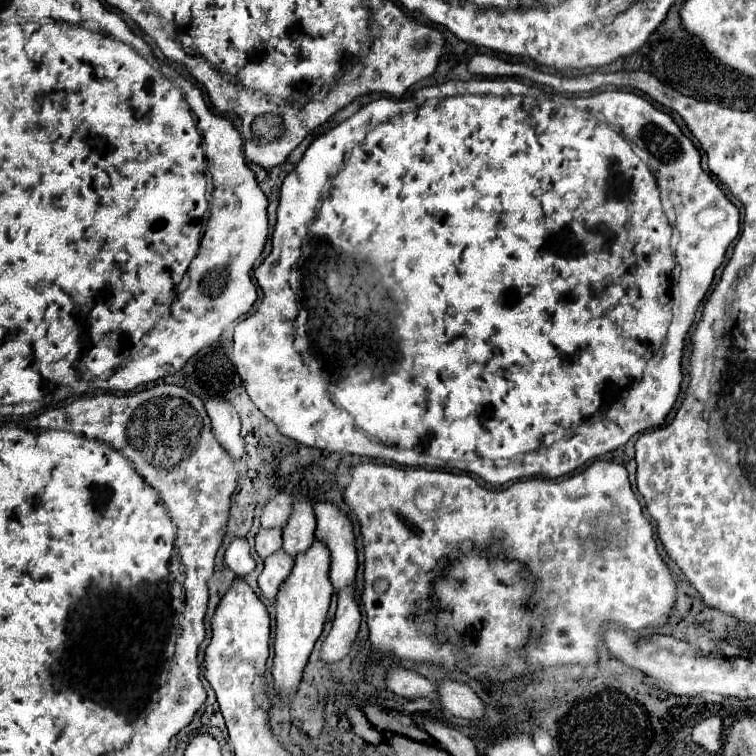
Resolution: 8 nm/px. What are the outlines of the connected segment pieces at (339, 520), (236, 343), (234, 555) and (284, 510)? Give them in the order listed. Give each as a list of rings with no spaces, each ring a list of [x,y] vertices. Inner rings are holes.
[[[325,498],[315,500],[315,516],[317,516],[317,532],[315,536],[325,542],[331,550],[331,570],[329,578],[335,590],[345,588],[355,580],[357,572],[357,548],[355,534],[349,516],[337,508],[333,502]]]
[[[509,77],[509,78],[494,78],[494,79],[491,79],[491,80],[489,80],[489,79],[488,79],[488,78],[484,78],[484,79],[482,79],[482,78],[473,78],[473,79],[471,79],[471,80],[469,80],[469,81],[460,81],[460,80],[457,80],[457,81],[456,81],[456,80],[451,80],[451,81],[448,81],[448,82],[445,82],[445,83],[442,83],[442,84],[433,84],[433,85],[430,85],[430,86],[426,86],[426,87],[423,87],[423,88],[421,88],[421,89],[419,89],[419,90],[417,90],[417,91],[416,91],[416,92],[415,92],[415,94],[413,94],[413,96],[409,96],[409,98],[401,98],[401,100],[395,100],[395,98],[379,98],[379,100],[375,100],[375,102],[371,102],[371,104],[367,104],[367,106],[363,106],[363,108],[361,108],[361,110],[359,110],[359,112],[355,112],[355,114],[353,114],[353,116],[351,116],[351,118],[347,118],[347,120],[343,120],[343,122],[341,122],[341,124],[337,124],[337,126],[335,126],[335,128],[331,128],[331,130],[329,130],[329,132],[325,132],[325,134],[321,134],[321,136],[319,136],[319,138],[315,138],[315,140],[313,140],[313,142],[311,142],[311,146],[309,146],[309,148],[307,148],[307,152],[305,152],[305,154],[303,154],[303,158],[301,158],[301,162],[299,162],[299,164],[297,164],[297,166],[295,166],[295,170],[293,170],[293,172],[291,172],[291,174],[289,174],[289,176],[287,176],[287,178],[285,178],[285,180],[283,180],[283,186],[281,186],[281,198],[279,198],[279,208],[277,208],[277,224],[275,224],[275,232],[273,232],[273,238],[271,238],[271,242],[273,242],[273,250],[271,250],[271,254],[269,254],[269,256],[267,256],[267,258],[265,258],[265,260],[263,260],[263,262],[261,262],[261,266],[259,266],[259,268],[257,268],[257,270],[255,270],[255,278],[257,278],[257,282],[259,282],[259,286],[261,286],[261,290],[263,290],[263,300],[261,300],[261,304],[259,304],[259,306],[257,306],[257,312],[255,312],[255,314],[251,314],[251,316],[245,316],[245,318],[243,318],[243,320],[239,320],[239,322],[237,322],[237,326],[235,326],[235,334],[233,334],[233,364],[235,364],[235,368],[237,368],[237,374],[239,374],[239,376],[241,376],[241,380],[243,380],[243,386],[245,386],[245,390],[247,390],[247,394],[249,394],[249,396],[251,396],[251,400],[253,400],[253,402],[255,402],[255,406],[257,406],[257,408],[259,408],[259,410],[261,410],[261,412],[263,412],[263,414],[265,414],[265,416],[267,416],[267,418],[269,418],[269,420],[271,420],[271,422],[273,422],[273,424],[275,424],[275,426],[277,426],[277,428],[279,428],[279,432],[281,432],[281,434],[283,434],[283,436],[287,436],[287,438],[293,438],[293,440],[295,440],[295,442],[299,442],[299,444],[305,444],[305,446],[313,446],[313,448],[321,448],[321,450],[329,450],[329,452],[343,452],[343,454],[357,454],[357,456],[371,456],[371,458],[383,458],[383,459],[385,459],[385,460],[391,460],[391,462],[397,462],[397,464],[401,464],[401,466],[418,466],[418,467],[423,467],[423,468],[432,468],[432,469],[437,469],[437,468],[439,468],[439,469],[441,469],[441,470],[445,470],[445,471],[449,471],[449,472],[466,472],[466,473],[467,473],[467,474],[477,474],[477,476],[481,476],[481,478],[483,478],[483,480],[485,480],[485,482],[489,482],[489,484],[491,484],[491,486],[505,486],[505,484],[509,484],[509,482],[515,482],[515,480],[521,480],[521,478],[559,478],[559,476],[565,476],[565,474],[569,474],[569,472],[573,472],[573,470],[577,470],[577,468],[581,468],[581,466],[583,466],[583,464],[585,464],[585,462],[589,462],[589,460],[591,460],[591,458],[597,458],[597,456],[601,456],[601,454],[607,454],[607,452],[611,452],[611,450],[617,450],[617,448],[619,448],[619,446],[623,446],[623,444],[625,444],[625,442],[627,442],[627,440],[629,440],[629,438],[631,438],[631,436],[633,436],[633,434],[637,434],[637,432],[643,432],[643,430],[647,430],[647,428],[656,428],[656,427],[658,427],[658,426],[661,426],[661,425],[662,425],[662,424],[663,424],[663,423],[664,423],[664,422],[665,422],[665,419],[666,419],[666,417],[667,417],[667,415],[668,415],[668,414],[669,414],[669,412],[671,412],[671,409],[672,409],[672,408],[673,408],[673,406],[674,406],[674,404],[675,404],[675,402],[677,402],[677,396],[679,396],[679,390],[681,390],[681,380],[683,380],[683,372],[681,372],[681,364],[683,364],[683,354],[685,354],[685,340],[687,340],[687,332],[689,332],[689,328],[691,328],[691,324],[693,324],[693,320],[695,320],[695,312],[697,312],[697,308],[699,308],[699,304],[701,304],[701,302],[703,302],[703,298],[705,298],[705,294],[707,294],[707,290],[709,290],[709,286],[711,286],[711,282],[713,282],[713,274],[715,274],[715,270],[717,270],[717,268],[719,268],[719,266],[721,266],[721,264],[723,264],[723,260],[725,260],[725,252],[727,252],[727,248],[729,248],[729,244],[731,244],[731,242],[733,242],[733,240],[735,240],[735,238],[737,238],[737,234],[739,234],[739,210],[737,210],[737,208],[735,208],[735,204],[731,204],[731,202],[729,202],[729,200],[727,200],[727,196],[725,196],[725,194],[723,194],[723,192],[721,192],[721,188],[719,188],[719,186],[717,186],[717,184],[715,184],[715,182],[713,182],[713,180],[711,180],[711,176],[709,176],[709,174],[707,174],[707,172],[705,172],[705,170],[703,170],[703,168],[701,168],[701,164],[699,164],[699,160],[701,160],[701,158],[699,158],[699,150],[697,150],[697,148],[695,148],[695,144],[693,144],[693,142],[691,142],[691,140],[689,140],[689,138],[687,138],[687,136],[685,136],[685,134],[683,134],[683,132],[681,132],[681,128],[679,128],[679,126],[677,126],[677,124],[675,124],[675,120],[673,120],[673,118],[671,118],[671,116],[669,116],[669,114],[667,114],[667,112],[661,112],[661,110],[657,110],[657,108],[655,108],[655,106],[653,106],[653,104],[651,104],[651,102],[649,102],[649,100],[645,100],[645,98],[643,98],[643,96],[639,96],[639,94],[633,94],[633,92],[625,92],[625,91],[624,91],[624,92],[623,92],[623,91],[622,91],[622,90],[621,90],[621,89],[619,89],[619,88],[613,88],[613,87],[606,87],[606,88],[605,88],[605,89],[603,89],[603,90],[601,90],[601,91],[599,91],[599,94],[593,94],[593,96],[587,96],[587,97],[566,97],[566,96],[563,96],[563,95],[557,95],[557,94],[553,94],[553,95],[552,95],[552,94],[551,94],[551,95],[547,95],[547,94],[546,94],[546,93],[545,93],[545,92],[544,92],[544,91],[542,91],[542,90],[541,90],[541,89],[539,89],[539,88],[538,88],[538,87],[534,87],[534,86],[533,86],[533,85],[529,85],[529,86],[530,86],[530,88],[527,88],[527,86],[525,86],[525,83],[524,83],[524,82],[523,82],[523,81],[521,81],[521,80],[519,80],[519,81],[518,81],[518,80],[517,80],[517,79],[514,79],[514,78],[510,78],[510,77]],[[304,238],[311,238],[311,240],[309,240],[309,242],[305,242],[305,244],[329,244],[329,246],[325,246],[325,248],[327,248],[327,252],[303,252],[303,256],[301,256],[301,240],[303,240],[303,239],[304,239]],[[300,256],[301,256],[301,262],[299,262],[299,266],[301,266],[301,292],[303,292],[303,294],[301,294],[301,296],[303,296],[303,298],[305,298],[305,304],[307,304],[307,312],[309,312],[309,324],[313,324],[313,332],[311,332],[311,334],[313,334],[313,340],[315,340],[315,348],[317,348],[317,350],[319,350],[319,358],[321,358],[321,359],[319,359],[319,358],[318,358],[318,357],[317,357],[317,356],[316,356],[316,355],[314,355],[314,354],[312,354],[312,353],[311,353],[311,352],[310,352],[310,350],[309,350],[309,348],[305,348],[305,349],[304,349],[304,350],[300,350],[300,349],[299,349],[299,348],[293,348],[293,342],[294,342],[294,340],[295,340],[295,337],[296,337],[296,333],[295,333],[295,327],[294,327],[294,326],[295,326],[295,321],[296,321],[296,318],[297,318],[297,316],[298,316],[298,312],[299,312],[299,306],[298,306],[298,302],[297,302],[297,300],[296,300],[296,295],[295,295],[295,294],[294,294],[294,292],[293,292],[293,290],[291,290],[291,288],[289,288],[289,274],[291,274],[291,271],[292,271],[292,269],[293,269],[293,267],[294,267],[294,266],[295,266],[295,264],[296,264],[296,262],[297,262],[297,261],[298,261],[298,260],[299,260],[299,258],[300,258]],[[329,262],[333,262],[333,266],[335,266],[335,268],[333,268],[333,270],[329,270]],[[621,268],[635,268],[635,270],[627,270],[627,272],[625,272],[625,274],[623,274],[623,276],[621,276]],[[619,284],[621,284],[621,288],[622,288],[622,289],[621,289],[621,291],[623,291],[623,292],[619,292],[619,290],[617,290],[617,288],[615,288],[615,286],[616,286],[616,285],[619,285]],[[387,290],[389,290],[389,292],[391,292],[391,294],[393,294],[393,298],[395,298],[395,304],[397,304],[397,310],[399,310],[399,316],[397,316],[397,320],[395,320],[395,310],[383,310],[383,308],[381,308],[381,300],[383,300],[383,292],[387,292]],[[395,336],[399,336],[399,364],[395,364]],[[607,384],[608,384],[608,385],[609,385],[609,384],[613,384],[613,385],[615,385],[615,386],[618,386],[618,389],[617,389],[617,390],[616,390],[616,392],[614,392],[614,393],[612,393],[612,397],[613,397],[613,399],[614,399],[614,401],[615,401],[615,402],[610,402],[610,401],[609,401],[609,402],[608,402],[608,403],[605,403],[605,402],[603,402],[603,390],[605,390],[605,386],[607,386]]]
[[[235,538],[225,552],[225,564],[241,578],[255,570],[255,560],[251,556],[249,544],[245,538]]]
[[[279,492],[273,496],[261,512],[261,526],[263,528],[283,528],[287,524],[287,516],[291,514],[291,500],[293,496],[289,492]]]

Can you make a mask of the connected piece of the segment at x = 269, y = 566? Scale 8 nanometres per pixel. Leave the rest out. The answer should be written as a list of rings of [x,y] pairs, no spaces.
[[[277,550],[265,558],[265,568],[259,576],[259,588],[269,600],[275,598],[279,586],[289,576],[291,568],[293,568],[293,558],[283,550]]]

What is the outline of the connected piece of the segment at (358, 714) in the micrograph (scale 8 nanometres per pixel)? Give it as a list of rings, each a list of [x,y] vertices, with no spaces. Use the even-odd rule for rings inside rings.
[[[347,708],[345,710],[345,716],[347,716],[347,720],[349,720],[349,724],[351,724],[351,730],[357,734],[357,736],[361,736],[365,742],[369,742],[369,744],[383,744],[383,734],[381,732],[377,732],[369,722],[367,722],[367,718],[363,716],[363,712],[359,710],[359,708]]]

